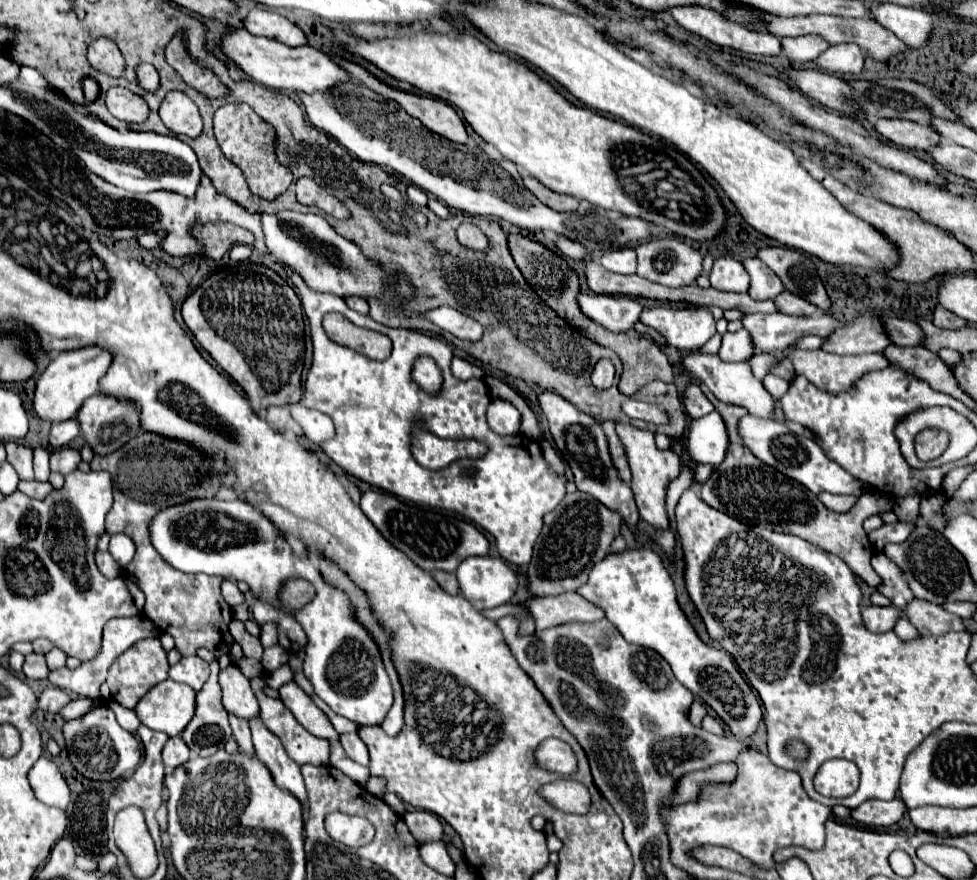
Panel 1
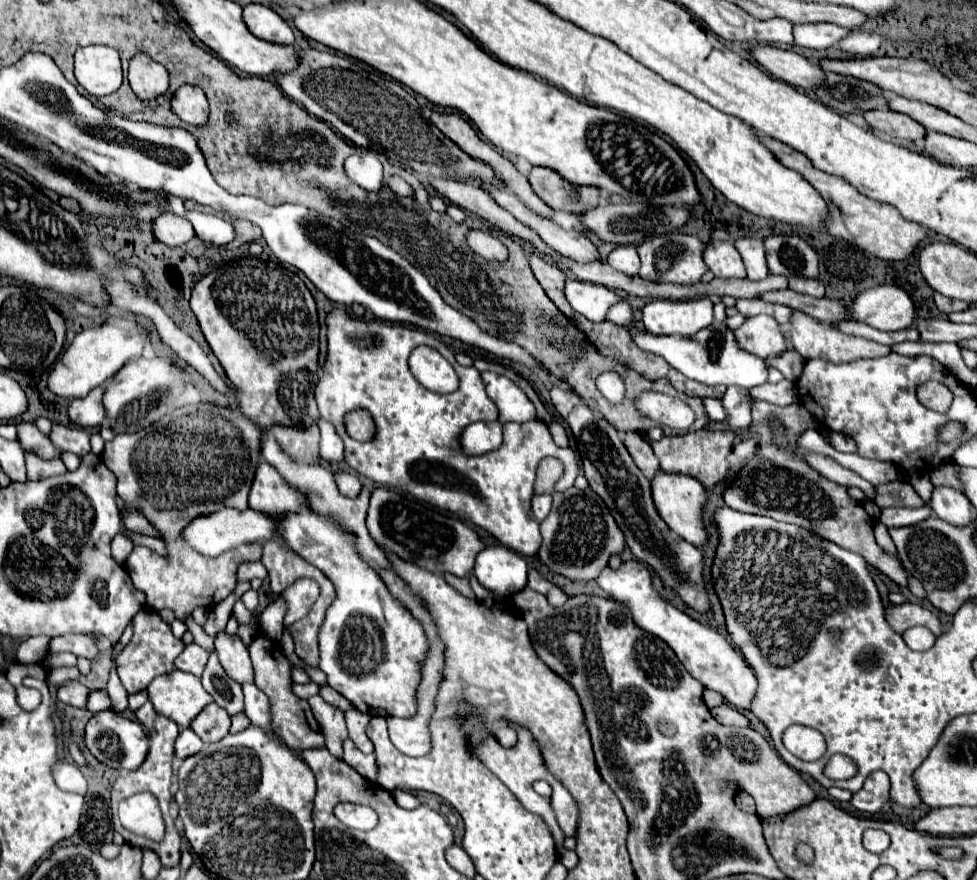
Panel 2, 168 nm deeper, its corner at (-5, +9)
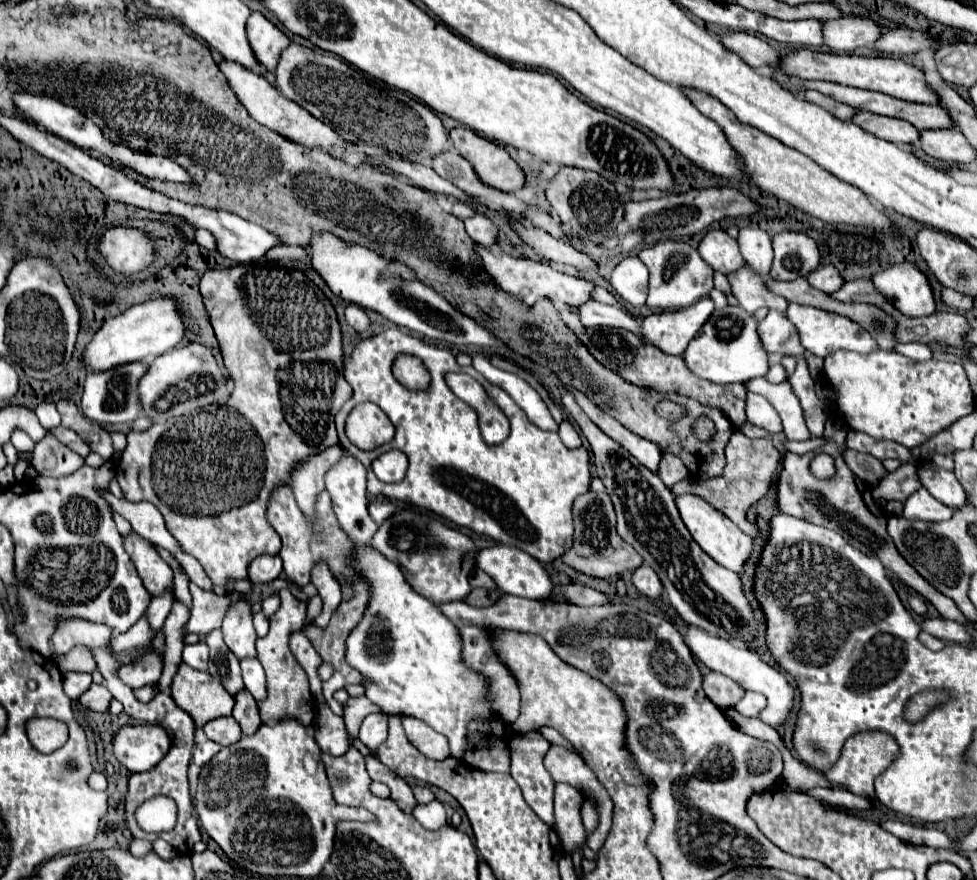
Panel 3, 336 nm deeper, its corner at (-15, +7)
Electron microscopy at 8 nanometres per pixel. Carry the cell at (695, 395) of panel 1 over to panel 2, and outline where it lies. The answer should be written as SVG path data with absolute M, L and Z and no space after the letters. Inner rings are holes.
M703 399L703 403L705 403L705 409L707 409L707 413L709 413L709 417L713 419L713 421L717 421L717 423L725 423L725 419L727 419L727 411L725 411L725 407L723 407L723 403L719 401L719 399Z

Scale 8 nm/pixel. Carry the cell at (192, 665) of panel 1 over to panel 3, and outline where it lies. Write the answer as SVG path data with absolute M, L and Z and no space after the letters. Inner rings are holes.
M195 643L195 645L185 645L183 649L183 663L187 663L193 669L207 671L207 661L209 661L209 649L205 643Z

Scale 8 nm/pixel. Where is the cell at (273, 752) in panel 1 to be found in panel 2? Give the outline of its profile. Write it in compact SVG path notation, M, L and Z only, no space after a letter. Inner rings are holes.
M243 683L243 695L245 695L245 713L251 719L251 723L263 727L267 733L273 733L267 695L261 689L257 689L255 683Z

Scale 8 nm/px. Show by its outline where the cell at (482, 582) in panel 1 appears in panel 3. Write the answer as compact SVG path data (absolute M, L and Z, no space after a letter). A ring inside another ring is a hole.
M493 545L489 549L481 549L479 557L477 557L477 567L483 569L503 593L509 595L519 595L519 597L527 597L527 599L549 599L553 583L547 575L547 571L527 553L523 553L521 549L515 547L507 547L507 545Z

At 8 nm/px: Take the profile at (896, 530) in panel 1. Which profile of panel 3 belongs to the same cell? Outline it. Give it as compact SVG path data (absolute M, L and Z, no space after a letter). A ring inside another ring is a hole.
M925 487L915 491L903 503L903 517L909 521L945 521L953 515L953 509L939 503Z

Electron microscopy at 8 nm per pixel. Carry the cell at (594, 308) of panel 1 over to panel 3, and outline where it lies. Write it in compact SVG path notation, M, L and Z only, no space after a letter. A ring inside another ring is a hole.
M477 245L477 253L481 255L483 265L485 265L485 271L495 279L495 283L501 289L517 295L525 305L533 305L537 299L549 297L549 299L559 301L559 303L567 303L567 305L573 305L573 307L581 307L581 305L585 305L585 303L591 301L591 295L595 291L595 283L585 281L581 277L565 275L561 271L555 271L549 263L535 263L531 259L515 259L515 257L505 255L505 253L501 253L497 257L495 253L491 253L491 249L487 249L483 245Z

